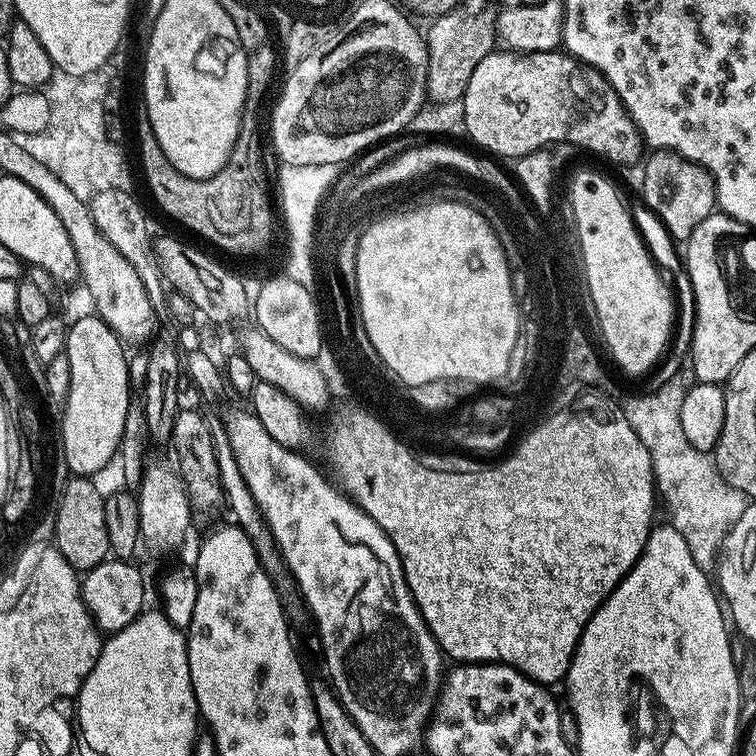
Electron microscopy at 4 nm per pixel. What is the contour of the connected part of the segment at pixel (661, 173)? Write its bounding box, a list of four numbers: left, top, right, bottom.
[642,150,717,242]

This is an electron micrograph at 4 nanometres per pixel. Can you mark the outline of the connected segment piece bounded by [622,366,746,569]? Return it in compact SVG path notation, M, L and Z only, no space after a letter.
M684 366L678 369L661 388L656 388L645 396L632 396L628 401L623 401L622 407L626 422L630 422L634 434L638 434L642 446L646 446L650 454L656 490L662 504L668 507L668 512L672 515L669 516L670 523L676 527L678 534L682 534L682 538L686 538L686 546L690 546L690 558L694 558L694 562L698 562L700 568L707 569L708 564L717 563L728 531L735 526L738 518L742 518L746 497L743 492L734 490L734 486L730 486L726 478L722 478L715 459L709 453L694 450L694 446L690 446L690 441L686 439L686 434L682 434L682 401L685 400L686 394L690 394L696 383L698 381L691 367Z

